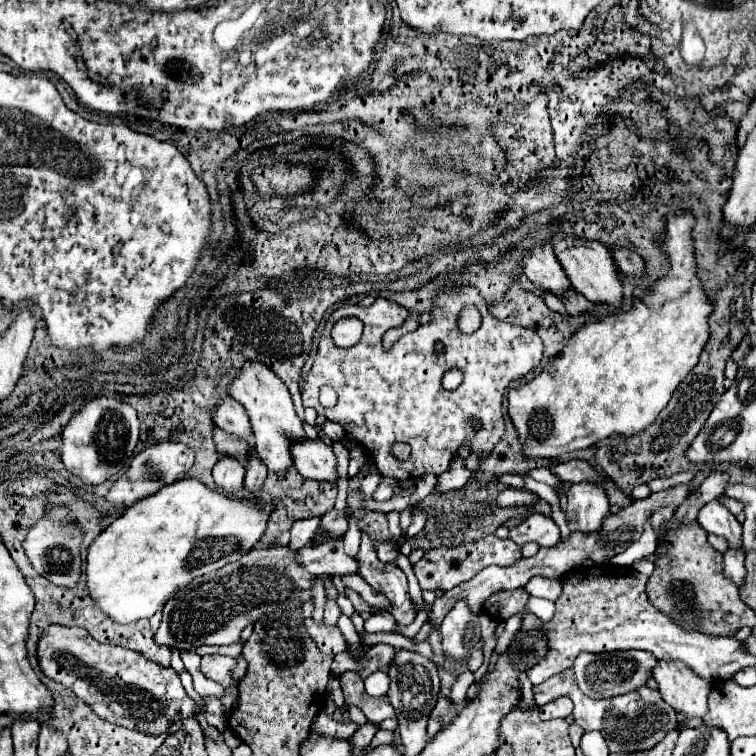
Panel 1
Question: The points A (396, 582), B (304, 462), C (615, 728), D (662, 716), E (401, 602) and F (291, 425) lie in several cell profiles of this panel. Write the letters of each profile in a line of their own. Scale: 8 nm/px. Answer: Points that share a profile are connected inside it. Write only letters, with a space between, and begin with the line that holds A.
A E
B
C D
F

